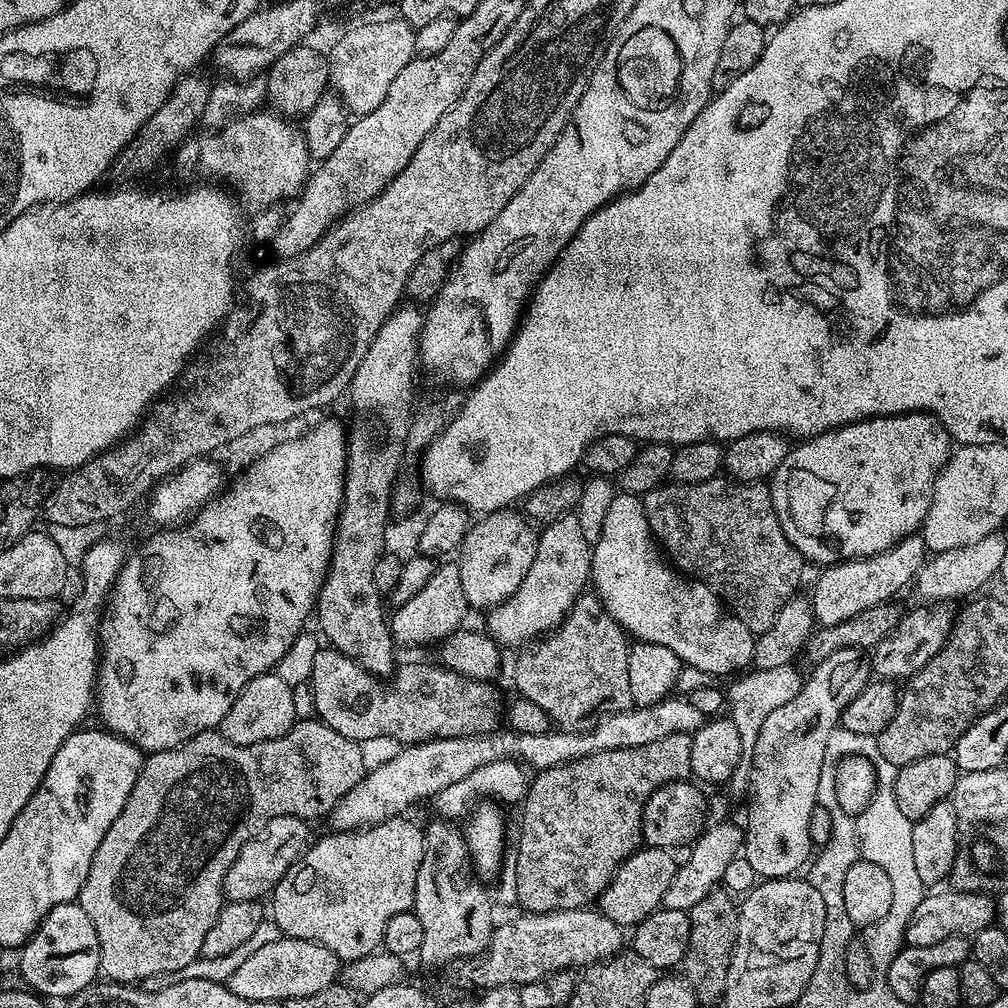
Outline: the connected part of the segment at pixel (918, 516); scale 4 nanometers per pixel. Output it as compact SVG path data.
M929 412L872 416L799 441L770 477L772 501L782 530L805 561L819 566L857 560L890 550L902 538L919 533L930 510L932 487L954 451L952 435Z

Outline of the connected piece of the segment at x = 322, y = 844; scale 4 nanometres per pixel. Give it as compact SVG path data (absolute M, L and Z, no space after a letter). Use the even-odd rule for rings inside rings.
M403 815L391 816L388 820L383 820L381 824L374 824L371 828L361 828L355 832L337 832L329 831L329 836L324 836L321 840L313 839L305 848L303 856L296 861L294 866L290 866L290 870L278 882L278 886L272 889L270 893L270 901L272 900L272 908L270 904L270 918L280 927L281 933L289 940L305 940L306 942L318 942L322 946L326 946L326 950L334 950L334 954L342 962L351 962L353 960L361 960L367 956L371 956L384 943L384 935L386 934L386 922L390 922L390 918L394 918L394 914L402 914L403 912L413 911L415 878L418 875L419 864L422 862L424 852L424 831L425 829L419 824L416 825L412 820L404 820Z

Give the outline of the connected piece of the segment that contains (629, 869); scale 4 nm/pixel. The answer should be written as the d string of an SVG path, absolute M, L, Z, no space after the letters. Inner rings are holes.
M644 846L633 852L620 863L612 875L612 881L605 886L598 901L599 912L610 918L610 922L621 926L641 924L651 912L655 912L664 903L666 886L670 886L678 867L678 860L672 856L675 855L667 848Z

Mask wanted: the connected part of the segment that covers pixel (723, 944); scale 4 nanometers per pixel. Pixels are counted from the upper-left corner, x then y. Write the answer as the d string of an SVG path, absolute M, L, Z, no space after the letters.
M717 890L706 894L706 898L702 898L702 902L698 902L698 906L694 906L688 913L690 942L682 961L682 975L690 982L697 1005L719 1005L724 999L726 974L730 970L730 958L736 948L737 911L737 901L732 901L723 890Z

